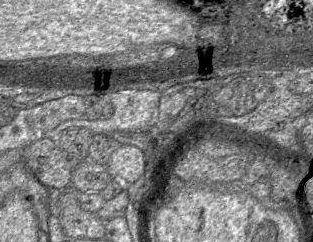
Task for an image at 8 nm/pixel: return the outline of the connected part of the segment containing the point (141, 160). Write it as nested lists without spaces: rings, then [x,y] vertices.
[[[120,145],[106,164],[112,179],[119,179],[125,185],[137,181],[146,169],[146,154],[133,145]]]

